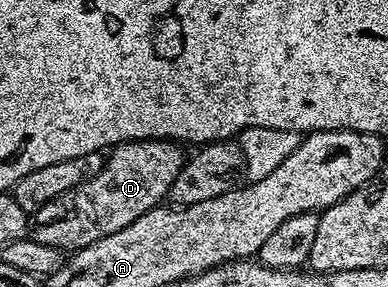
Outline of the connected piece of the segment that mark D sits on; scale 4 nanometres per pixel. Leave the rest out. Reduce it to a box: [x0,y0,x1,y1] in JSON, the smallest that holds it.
[32,138,187,252]

